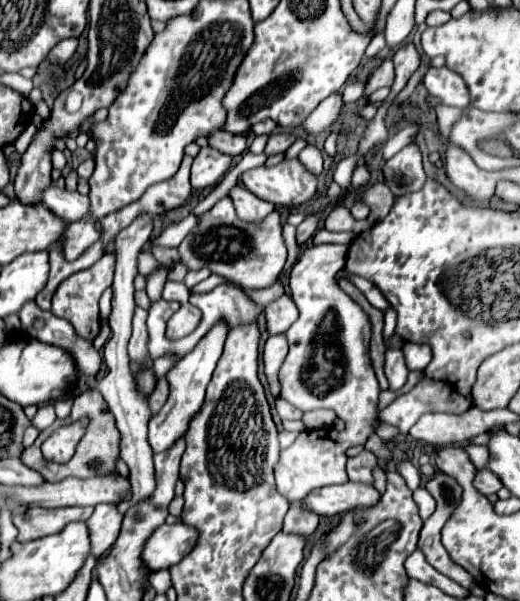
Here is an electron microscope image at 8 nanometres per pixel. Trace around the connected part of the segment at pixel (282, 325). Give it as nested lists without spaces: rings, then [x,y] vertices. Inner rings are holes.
[[[282,295],[280,299],[266,305],[266,321],[268,333],[284,333],[298,319],[298,307],[290,295]]]

